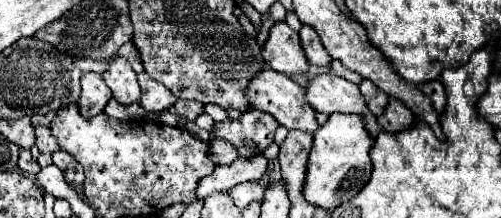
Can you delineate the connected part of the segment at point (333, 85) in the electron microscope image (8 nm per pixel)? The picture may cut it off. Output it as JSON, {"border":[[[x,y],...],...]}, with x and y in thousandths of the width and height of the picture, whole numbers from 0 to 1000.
{"border":[[[661,335],[637,344],[613,390],[613,463],[637,518],[709,518],[725,537],[733,610],[749,638],[764,592],[756,592],[752,537],[741,528],[713,390],[693,362],[665,353]]]}

